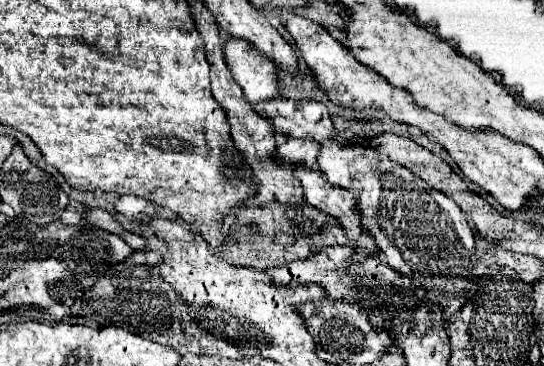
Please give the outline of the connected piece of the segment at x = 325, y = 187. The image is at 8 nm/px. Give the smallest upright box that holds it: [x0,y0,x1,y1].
[293,167,377,259]

